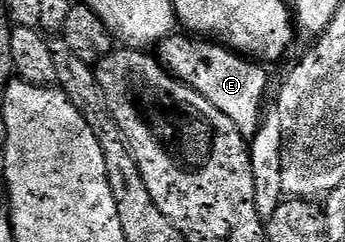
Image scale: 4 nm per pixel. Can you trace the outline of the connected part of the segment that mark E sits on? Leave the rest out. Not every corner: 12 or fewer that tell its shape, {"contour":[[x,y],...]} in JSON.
{"contour":[[190,34],[157,45],[163,68],[243,133],[258,124],[257,63]]}

